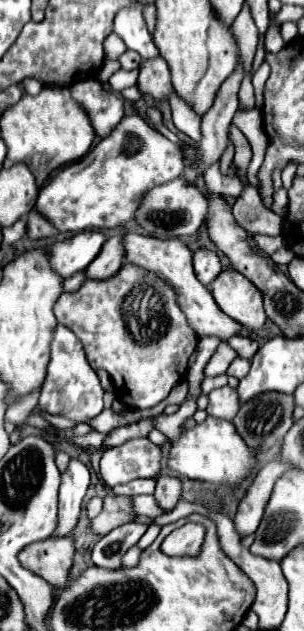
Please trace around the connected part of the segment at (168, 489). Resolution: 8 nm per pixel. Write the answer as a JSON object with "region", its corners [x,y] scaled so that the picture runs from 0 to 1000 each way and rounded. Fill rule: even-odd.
{"region":[[[523,754],[510,773],[510,792],[530,805],[563,811],[595,786],[595,761],[576,754]]]}

